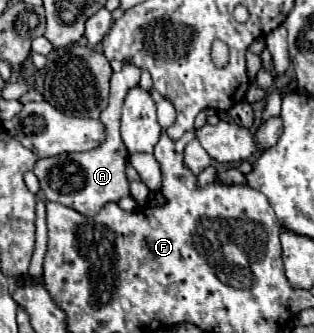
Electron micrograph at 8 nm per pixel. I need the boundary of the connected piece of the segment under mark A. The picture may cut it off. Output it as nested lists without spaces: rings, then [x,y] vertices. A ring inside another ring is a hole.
[[[127,64],[119,72],[113,72],[110,79],[109,106],[99,116],[99,122],[105,128],[105,140],[97,148],[87,152],[69,152],[51,158],[39,158],[35,162],[33,172],[39,178],[45,200],[69,206],[83,216],[95,216],[107,202],[119,202],[123,196],[129,196],[129,180],[125,176],[129,152],[119,136],[119,110],[123,106],[123,94],[127,94],[131,86],[139,84],[139,76],[141,68],[135,64]]]

